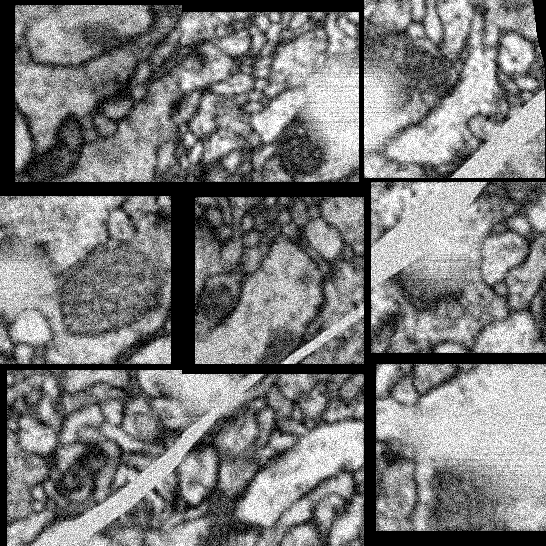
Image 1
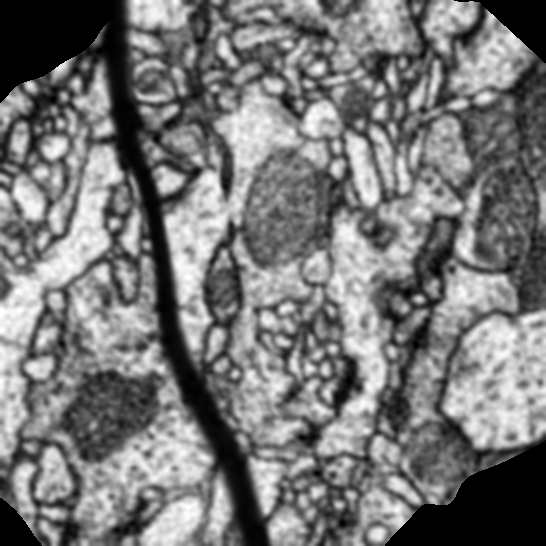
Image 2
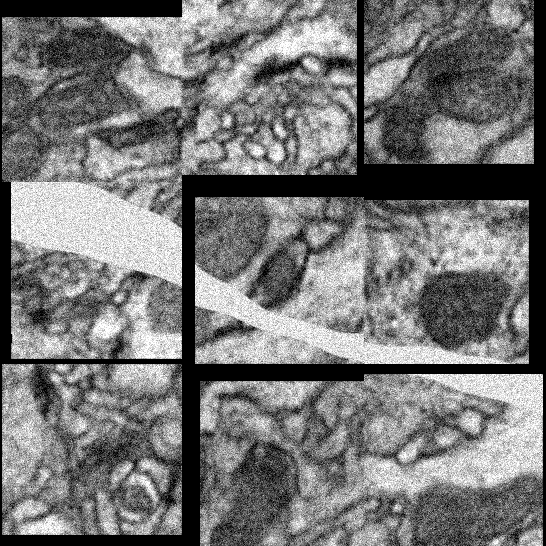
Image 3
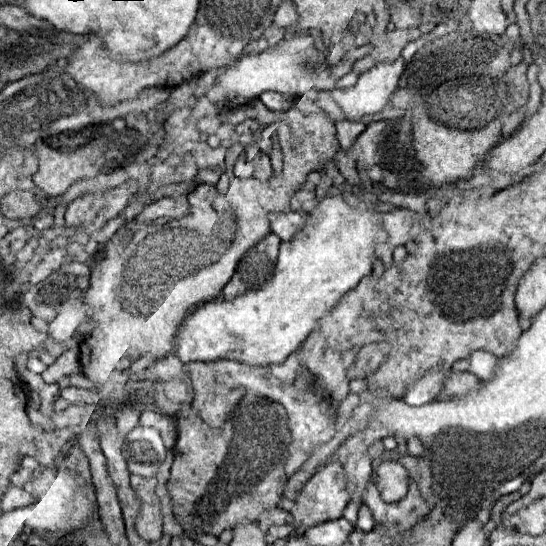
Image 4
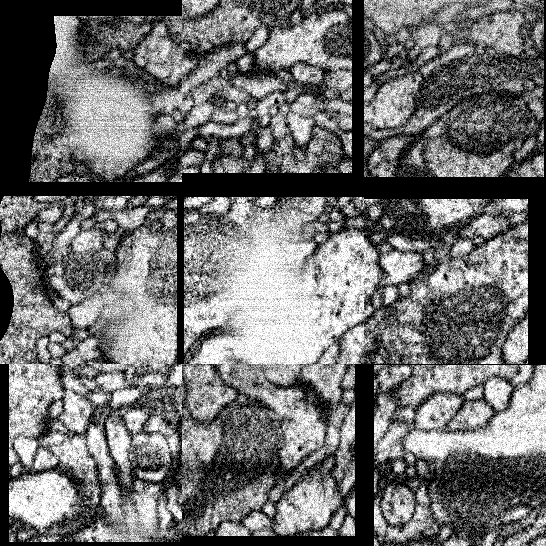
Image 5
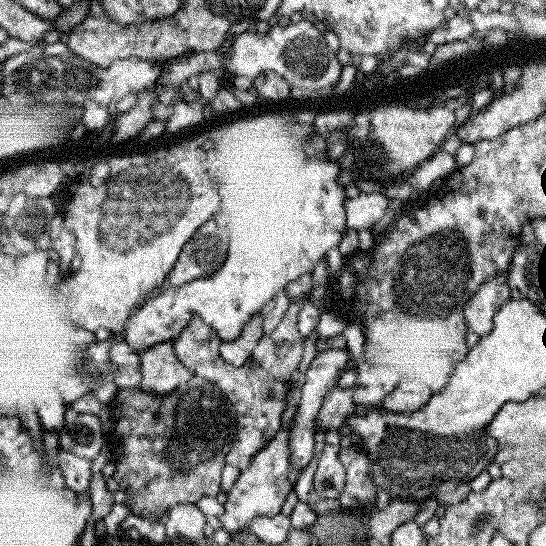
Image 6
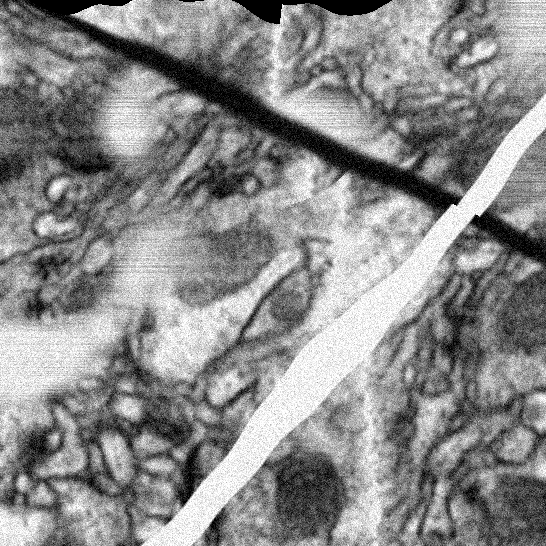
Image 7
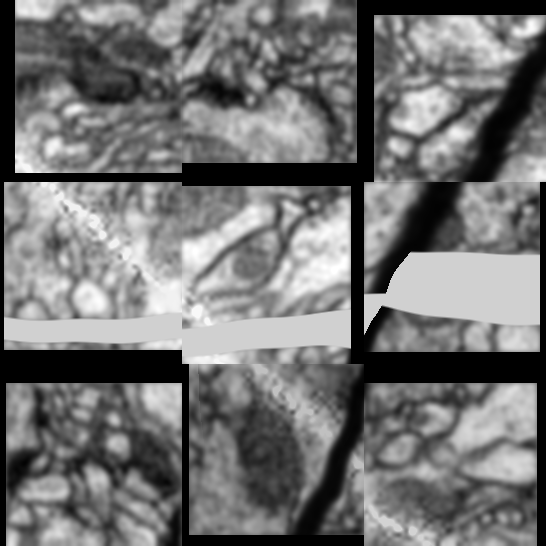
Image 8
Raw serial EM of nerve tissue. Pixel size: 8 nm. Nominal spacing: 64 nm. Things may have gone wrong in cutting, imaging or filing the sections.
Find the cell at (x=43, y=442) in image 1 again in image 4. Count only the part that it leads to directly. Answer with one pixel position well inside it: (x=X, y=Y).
(x=69, y=419)

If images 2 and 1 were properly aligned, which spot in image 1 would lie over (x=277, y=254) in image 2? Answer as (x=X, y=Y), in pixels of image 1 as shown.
(x=145, y=260)

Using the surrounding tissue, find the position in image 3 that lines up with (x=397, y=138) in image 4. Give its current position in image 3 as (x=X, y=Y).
(x=407, y=125)

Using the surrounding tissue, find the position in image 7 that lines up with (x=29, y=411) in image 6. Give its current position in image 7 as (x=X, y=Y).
(x=100, y=472)

